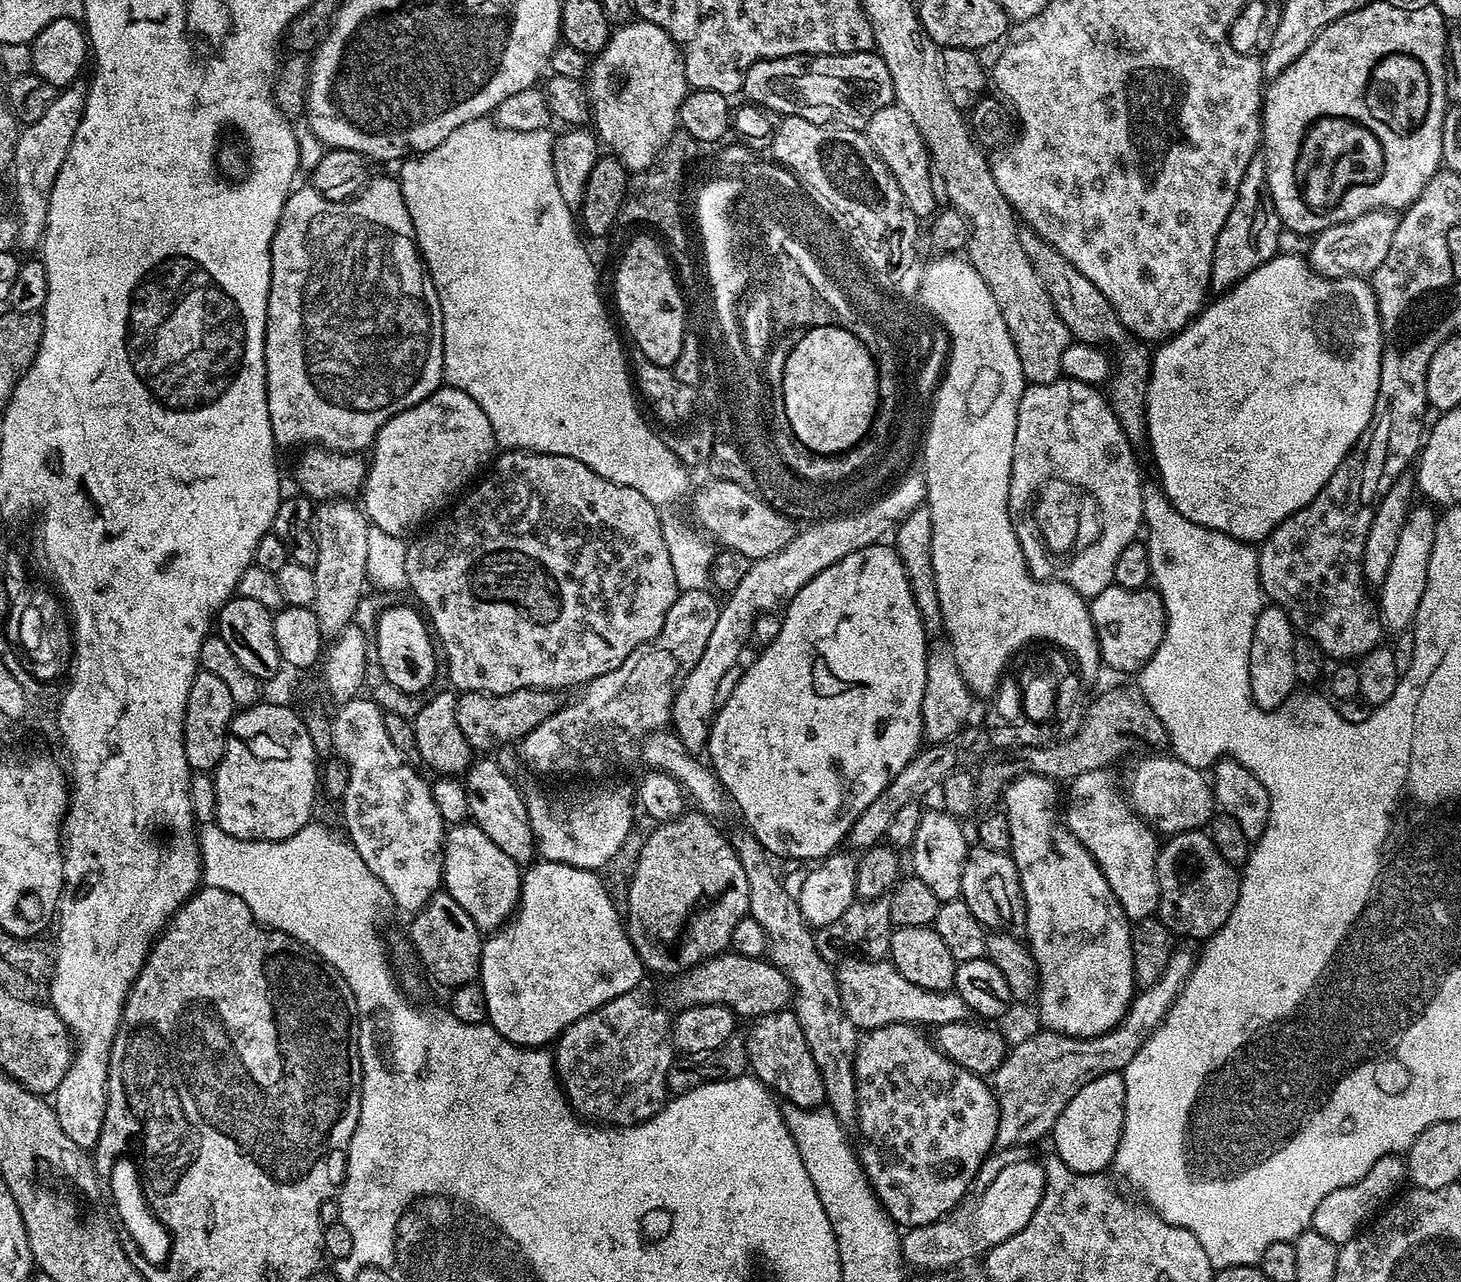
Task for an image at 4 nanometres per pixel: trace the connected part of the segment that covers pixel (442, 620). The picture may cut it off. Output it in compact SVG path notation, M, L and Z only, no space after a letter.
M523 450L501 451L495 457L490 471L472 490L441 524L433 523L425 536L417 535L408 544L406 554L408 588L420 599L419 607L430 621L431 631L442 649L443 659L444 656L448 659L448 676L452 679L451 687L457 693L510 694L523 688L561 690L560 688L568 688L571 684L583 686L602 674L618 670L618 666L622 666L622 662L630 658L639 644L653 640L660 633L666 614L670 606L674 606L678 595L674 562L670 562L670 550L664 537L665 525L660 524L660 516L656 513L659 512L657 505L642 498L638 490L602 478L602 474L590 470L590 466L578 462L578 458L573 456Z

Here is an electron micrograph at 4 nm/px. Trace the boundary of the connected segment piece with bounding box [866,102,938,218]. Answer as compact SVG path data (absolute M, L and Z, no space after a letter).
M895 102L888 104L872 115L866 135L870 146L876 151L876 156L884 163L888 175L894 178L898 190L902 190L902 198L906 206L917 218L931 217L938 208L936 205L938 188L934 183L934 169L928 155L928 148L924 145L922 134L918 126L914 126L910 114L906 114L906 110L902 110Z

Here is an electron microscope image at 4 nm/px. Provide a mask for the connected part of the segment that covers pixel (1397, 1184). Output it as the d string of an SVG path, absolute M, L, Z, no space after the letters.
M1396 1154L1384 1155L1358 1183L1332 1190L1315 1207L1311 1229L1338 1246L1352 1239L1358 1231L1402 1189L1407 1181L1407 1163Z

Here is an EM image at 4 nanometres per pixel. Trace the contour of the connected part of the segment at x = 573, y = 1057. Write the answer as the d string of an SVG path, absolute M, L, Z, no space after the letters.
M637 990L627 992L610 1002L606 1002L600 1008L596 1008L590 1014L578 1018L558 1037L554 1044L554 1067L556 1070L556 1079L560 1082L560 1089L564 1091L564 1096L568 1100L568 1106L577 1116L588 1122L595 1122L600 1126L611 1126L613 1128L629 1128L635 1124L646 1122L654 1114L658 1114L669 1099L668 1075L674 1063L674 1049L672 1046L672 1026L670 1016L667 1016L654 1001L648 996L643 996L643 991Z

